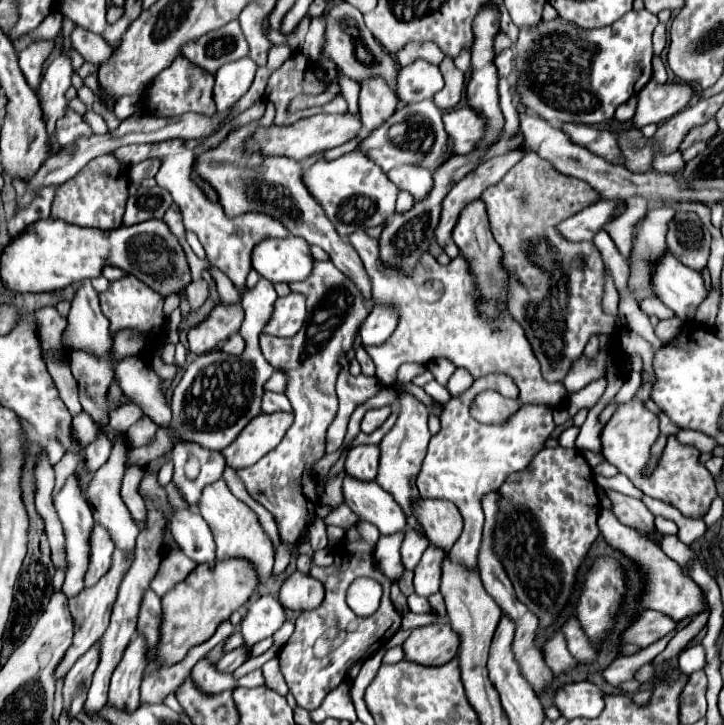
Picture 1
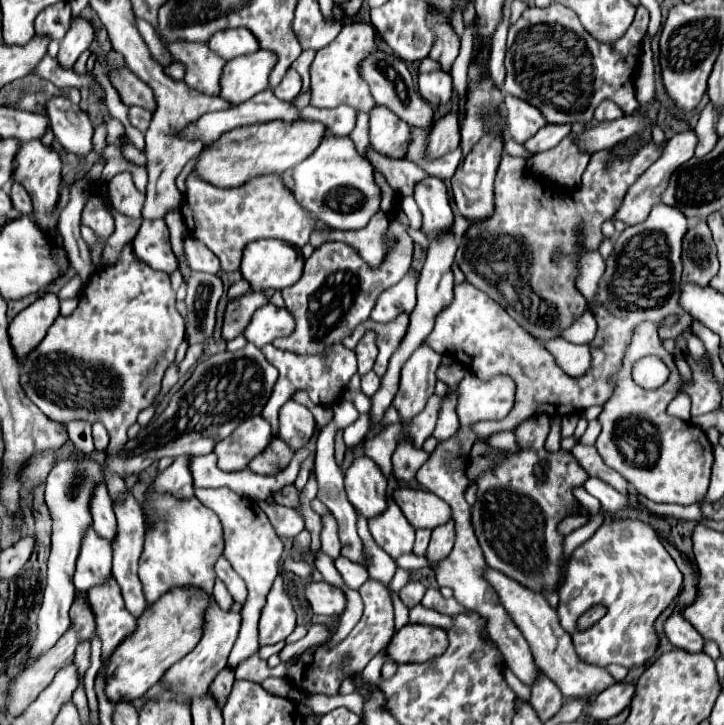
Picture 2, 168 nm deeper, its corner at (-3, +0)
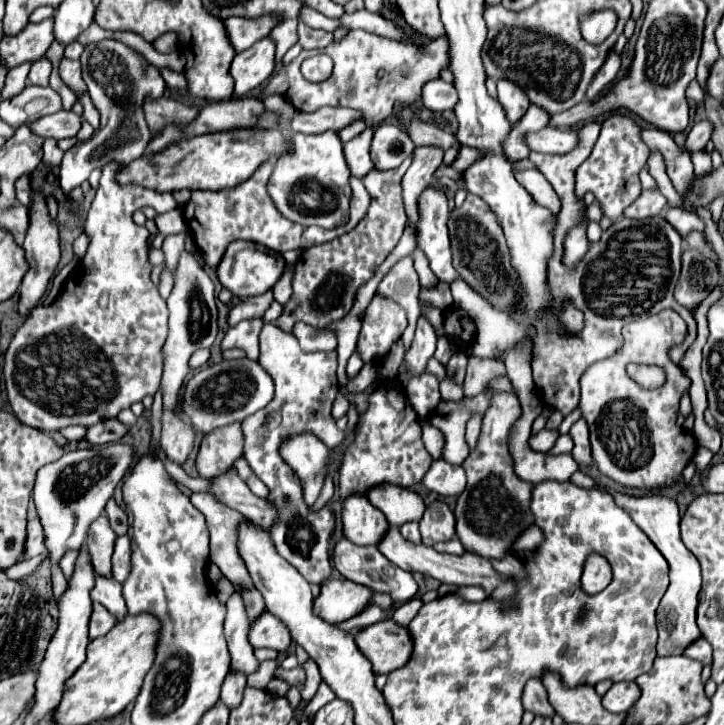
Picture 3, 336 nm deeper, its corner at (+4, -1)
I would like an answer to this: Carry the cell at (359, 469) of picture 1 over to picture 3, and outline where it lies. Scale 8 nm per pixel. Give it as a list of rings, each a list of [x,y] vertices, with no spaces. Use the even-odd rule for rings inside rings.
[[[355,494],[345,502],[343,508],[343,534],[353,544],[375,546],[381,542],[389,528],[387,518],[365,500],[363,494]]]

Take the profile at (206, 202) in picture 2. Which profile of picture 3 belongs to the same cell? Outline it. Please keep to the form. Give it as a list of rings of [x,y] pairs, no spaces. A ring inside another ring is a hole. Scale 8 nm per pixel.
[[[269,158],[267,162],[263,162],[261,168],[255,170],[251,178],[229,190],[193,190],[189,204],[183,208],[183,216],[187,220],[189,232],[197,248],[205,254],[207,266],[215,268],[233,240],[251,240],[263,244],[265,248],[277,254],[285,254],[287,250],[295,250],[301,246],[299,240],[303,228],[281,216],[265,190],[273,166],[275,166],[275,158]]]

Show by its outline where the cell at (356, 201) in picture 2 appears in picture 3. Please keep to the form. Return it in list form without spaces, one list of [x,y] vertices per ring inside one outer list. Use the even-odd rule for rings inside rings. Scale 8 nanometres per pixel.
[[[331,130],[325,134],[293,134],[289,138],[291,150],[283,152],[273,168],[267,182],[269,196],[277,210],[299,222],[303,228],[339,228],[349,220],[349,168],[343,156],[343,144],[339,136]]]

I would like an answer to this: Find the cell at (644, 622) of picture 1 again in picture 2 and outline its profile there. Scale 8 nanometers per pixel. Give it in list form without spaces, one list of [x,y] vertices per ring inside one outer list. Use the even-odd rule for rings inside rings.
[[[674,613],[666,619],[664,635],[678,649],[684,649],[684,651],[690,651],[690,653],[702,651],[704,639],[700,637],[700,633],[692,625],[688,625],[688,621],[682,615]]]

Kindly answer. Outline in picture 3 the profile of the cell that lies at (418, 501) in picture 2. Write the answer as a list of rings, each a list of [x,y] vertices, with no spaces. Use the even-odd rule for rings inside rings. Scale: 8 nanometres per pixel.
[[[373,486],[365,492],[365,498],[385,514],[391,526],[401,526],[405,522],[419,522],[425,512],[423,498],[413,490],[401,486]]]

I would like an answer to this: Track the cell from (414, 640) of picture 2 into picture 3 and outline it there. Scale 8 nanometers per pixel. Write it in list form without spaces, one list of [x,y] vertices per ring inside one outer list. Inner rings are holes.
[[[391,618],[375,622],[355,636],[357,648],[373,664],[375,674],[389,674],[401,668],[413,650],[409,632]]]

